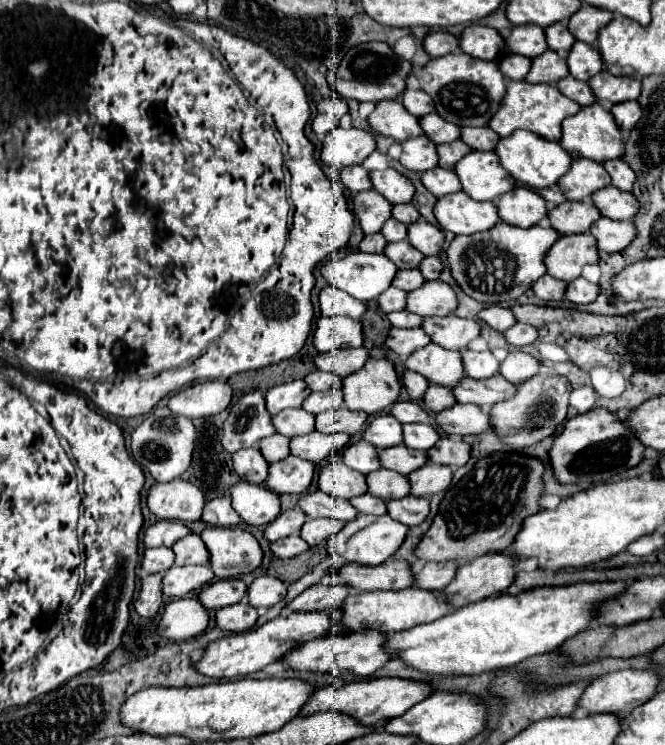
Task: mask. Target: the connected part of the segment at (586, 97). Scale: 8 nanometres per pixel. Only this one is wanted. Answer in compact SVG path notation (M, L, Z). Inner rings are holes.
M566 76L558 82L560 92L564 92L564 96L568 96L570 100L576 100L580 106L590 106L596 102L596 96L592 92L592 88L588 86L588 82L576 80L572 76Z

